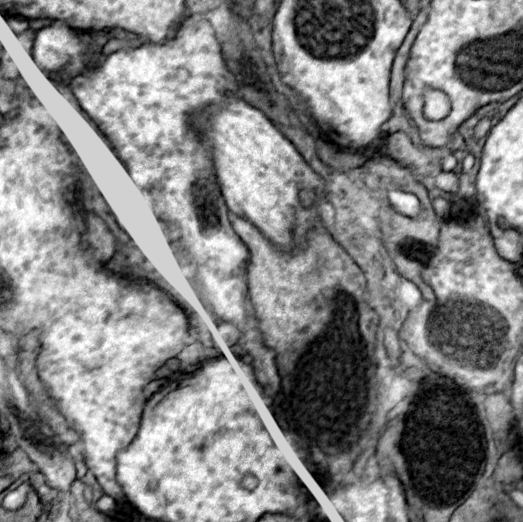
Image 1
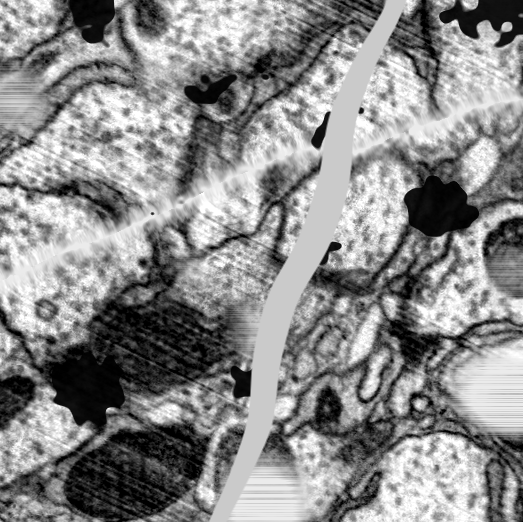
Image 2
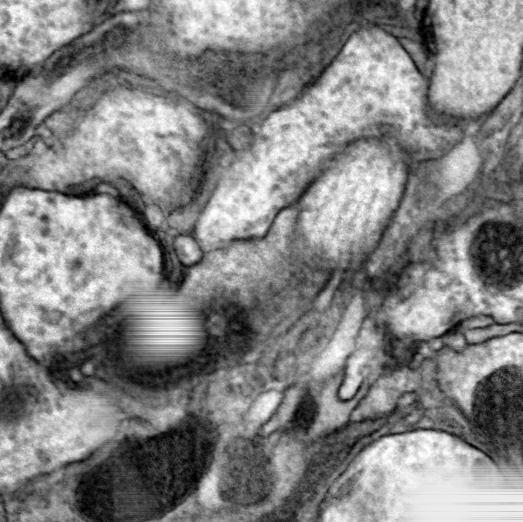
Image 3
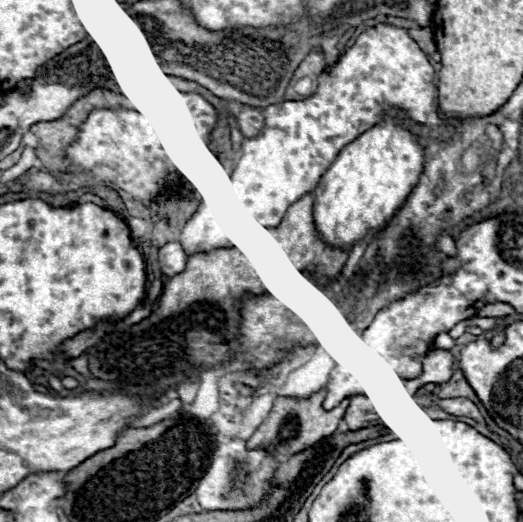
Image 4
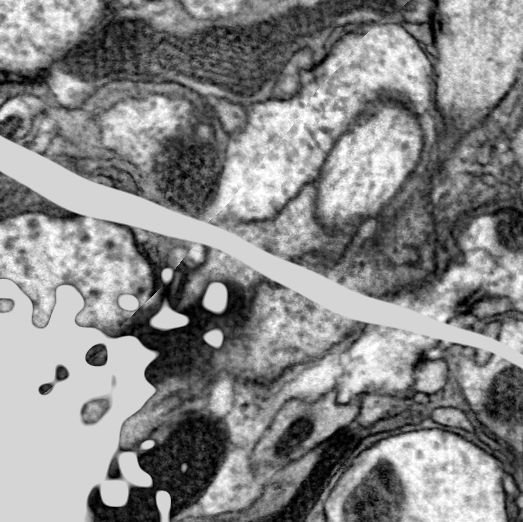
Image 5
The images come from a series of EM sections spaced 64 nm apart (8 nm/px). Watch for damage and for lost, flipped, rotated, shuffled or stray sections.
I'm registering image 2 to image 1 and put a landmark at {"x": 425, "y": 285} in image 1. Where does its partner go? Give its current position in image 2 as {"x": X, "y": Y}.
{"x": 298, "y": 421}

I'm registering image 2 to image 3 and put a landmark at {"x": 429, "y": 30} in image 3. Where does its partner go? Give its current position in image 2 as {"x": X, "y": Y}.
{"x": 429, "y": 34}

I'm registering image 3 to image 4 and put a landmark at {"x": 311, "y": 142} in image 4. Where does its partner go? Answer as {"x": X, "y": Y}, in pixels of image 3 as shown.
{"x": 298, "y": 151}

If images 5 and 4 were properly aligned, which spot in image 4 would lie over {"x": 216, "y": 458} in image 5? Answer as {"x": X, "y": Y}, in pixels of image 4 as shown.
{"x": 211, "y": 451}

